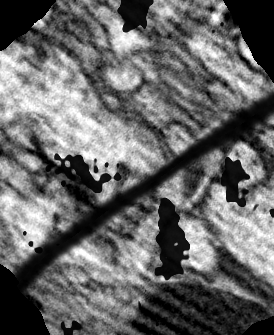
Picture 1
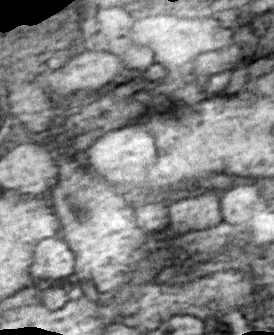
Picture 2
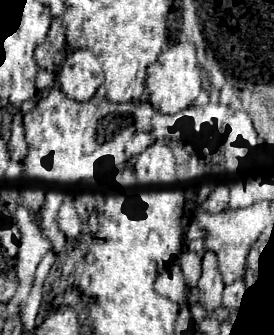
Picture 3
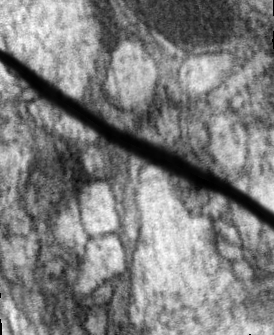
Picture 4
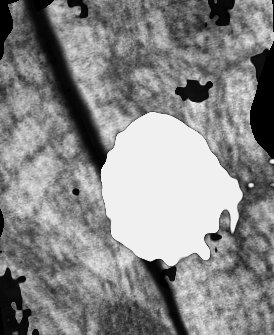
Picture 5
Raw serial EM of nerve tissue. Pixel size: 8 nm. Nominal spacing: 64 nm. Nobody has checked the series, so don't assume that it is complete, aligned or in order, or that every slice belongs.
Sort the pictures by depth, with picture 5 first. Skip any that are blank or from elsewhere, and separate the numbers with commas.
5, 3, 1, 2, 4

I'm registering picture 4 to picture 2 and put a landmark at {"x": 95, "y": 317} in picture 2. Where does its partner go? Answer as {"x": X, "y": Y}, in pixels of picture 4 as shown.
{"x": 0, "y": 100}

